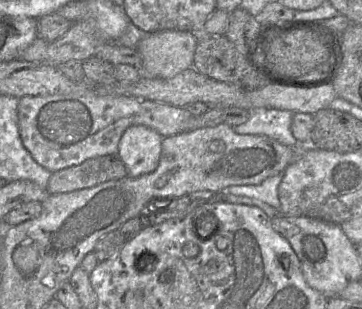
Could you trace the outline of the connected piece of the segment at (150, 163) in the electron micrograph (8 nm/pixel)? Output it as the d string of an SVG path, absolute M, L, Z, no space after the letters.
M133 125L123 133L117 155L127 169L127 175L135 178L153 172L160 160L163 137L155 130L144 125Z

